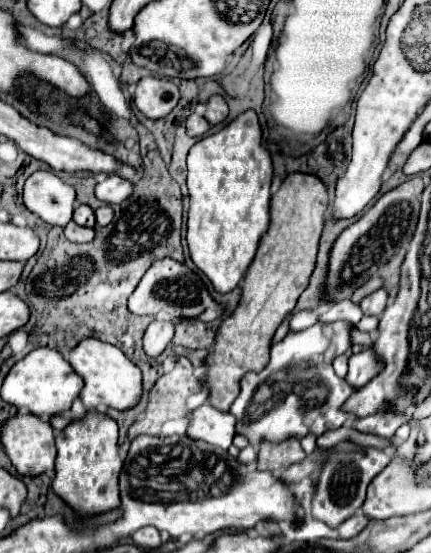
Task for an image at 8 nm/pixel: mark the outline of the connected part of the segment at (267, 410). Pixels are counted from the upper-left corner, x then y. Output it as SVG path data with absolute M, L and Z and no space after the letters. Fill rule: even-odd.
M346 321L316 323L310 329L288 333L270 349L270 361L262 371L250 371L242 377L240 395L230 405L230 413L236 417L236 433L244 435L252 447L260 447L262 441L282 443L292 437L302 439L310 433L318 437L330 429L342 427L350 415L340 411L340 405L354 389L334 373L332 361L348 347L350 325ZM286 377L314 377L314 383L302 393L294 393L292 381L286 381Z

